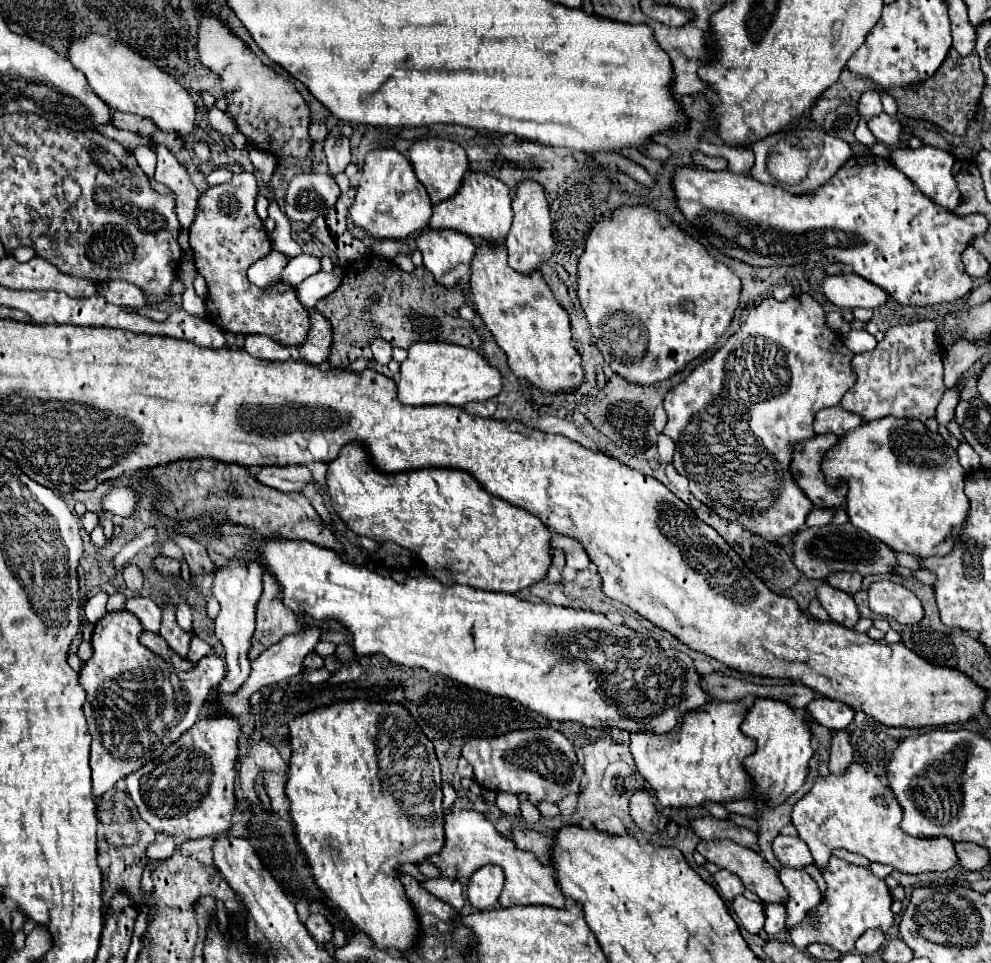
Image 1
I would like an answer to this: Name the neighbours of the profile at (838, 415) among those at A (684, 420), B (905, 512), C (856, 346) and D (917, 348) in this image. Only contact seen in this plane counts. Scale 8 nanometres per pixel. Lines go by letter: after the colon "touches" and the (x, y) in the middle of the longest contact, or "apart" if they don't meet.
A: touches (817, 413)
B: touches (851, 429)
C: apart
D: touches (851, 411)

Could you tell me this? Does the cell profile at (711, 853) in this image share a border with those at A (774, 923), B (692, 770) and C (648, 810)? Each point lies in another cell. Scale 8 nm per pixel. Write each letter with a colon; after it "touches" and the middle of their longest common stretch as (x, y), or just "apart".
A: touches (773, 902)
B: apart
C: apart

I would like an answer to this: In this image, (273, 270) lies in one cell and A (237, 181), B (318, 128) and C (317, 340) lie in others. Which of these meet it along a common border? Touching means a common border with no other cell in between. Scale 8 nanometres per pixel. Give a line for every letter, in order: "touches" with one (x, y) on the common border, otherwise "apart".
A: touches (253, 283)
B: apart
C: apart

